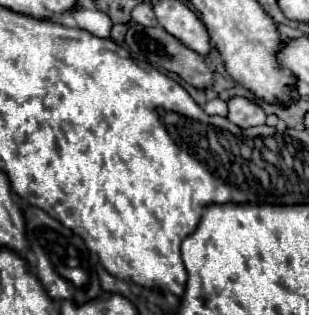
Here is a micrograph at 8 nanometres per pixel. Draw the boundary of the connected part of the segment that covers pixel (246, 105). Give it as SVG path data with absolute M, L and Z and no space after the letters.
M232 96L232 98L228 98L228 118L242 128L260 126L260 124L264 124L264 110L260 104L252 102L248 98Z

